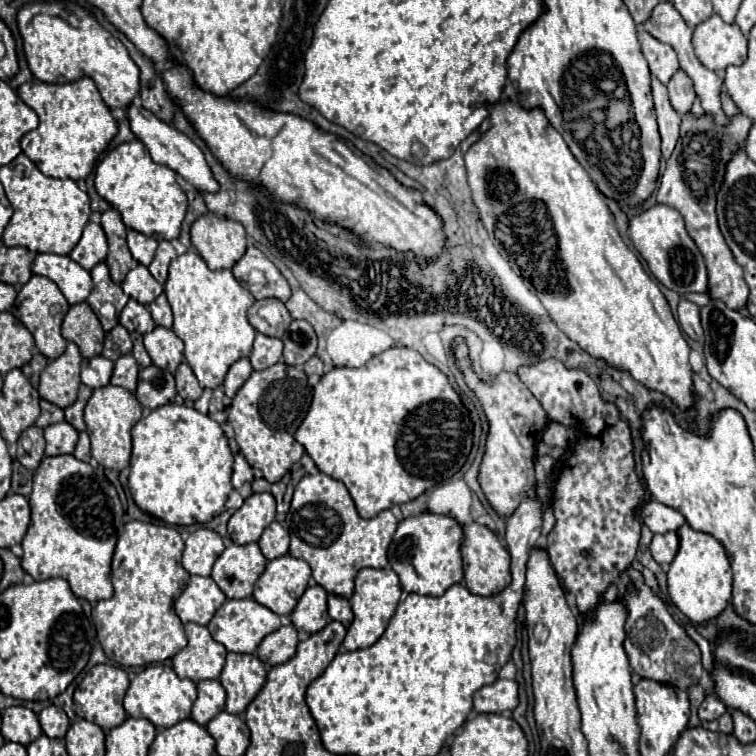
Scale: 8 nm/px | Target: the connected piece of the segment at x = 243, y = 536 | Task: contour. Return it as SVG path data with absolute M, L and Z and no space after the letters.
M269 492L251 494L231 516L227 530L235 544L257 542L261 532L275 520L275 498Z

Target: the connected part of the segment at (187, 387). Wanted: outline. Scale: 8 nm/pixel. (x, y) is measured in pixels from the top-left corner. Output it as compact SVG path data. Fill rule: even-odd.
M181 362L181 364L179 364L179 368L177 368L177 372L175 372L175 380L177 380L177 394L179 394L183 400L195 402L195 400L201 396L203 388L199 386L199 382L197 382L197 378L195 378L195 374L193 374L193 370L189 368L187 362Z

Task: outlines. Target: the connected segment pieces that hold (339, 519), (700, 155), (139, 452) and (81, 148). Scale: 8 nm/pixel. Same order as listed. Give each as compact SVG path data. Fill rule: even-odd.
M321 472L315 476L301 478L293 494L289 516L291 516L291 524L287 526L291 534L289 554L305 560L311 566L315 582L327 594L343 598L349 598L353 594L353 580L361 568L387 566L387 548L399 524L391 510L383 510L371 520L361 518L355 510L355 504L345 484Z
M691 114L683 116L681 122L681 136L679 142L667 160L665 174L657 188L657 202L667 204L675 208L687 226L689 236L695 240L697 248L701 250L707 272L709 272L709 296L715 300L723 300L729 308L741 310L747 304L749 288L743 280L743 270L735 262L731 250L727 248L719 226L717 226L717 214L715 214L715 196L723 182L725 164L731 158L731 154L741 146L747 138L747 132L751 128L751 120L743 114L731 118L729 126L715 126L709 116L701 116L695 120Z
M165 404L155 408L149 416L141 418L133 426L131 436L133 436L133 454L131 454L129 492L143 512L171 526L189 526L189 524L205 524L225 510L227 496L233 490L231 486L233 454L229 450L221 426L215 420L189 406Z
M89 76L65 84L29 80L19 86L17 94L39 116L39 126L33 132L25 134L21 140L23 152L45 176L71 180L87 178L101 152L117 134L117 122L101 100L95 82Z

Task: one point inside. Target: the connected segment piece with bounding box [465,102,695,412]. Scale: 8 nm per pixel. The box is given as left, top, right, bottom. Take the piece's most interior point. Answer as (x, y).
(547, 219)

